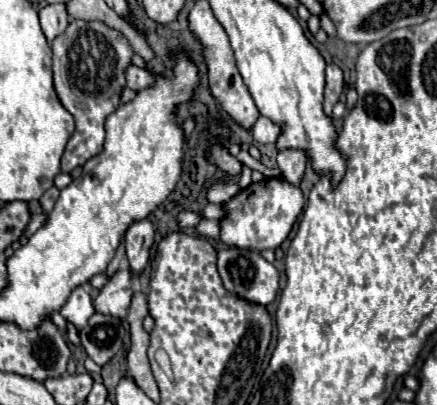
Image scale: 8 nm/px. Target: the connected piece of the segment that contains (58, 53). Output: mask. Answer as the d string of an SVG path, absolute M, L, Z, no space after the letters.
M72 20L62 34L58 34L52 40L52 70L54 70L54 86L58 92L58 98L62 106L76 118L76 132L66 144L66 150L62 154L62 172L70 172L78 166L84 166L92 156L102 152L104 142L104 122L108 114L112 114L120 106L120 94L126 88L124 80L124 68L132 64L134 50L126 36L122 36L118 30L106 26L100 20Z

